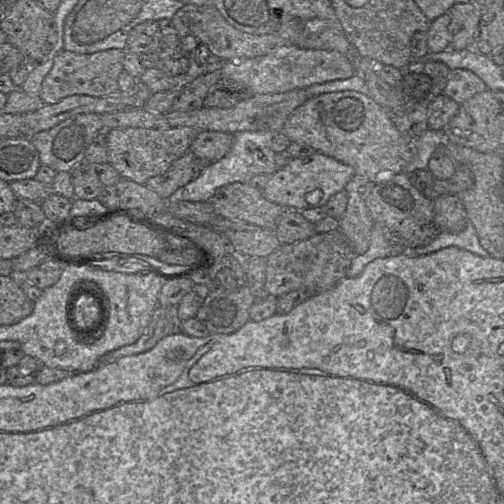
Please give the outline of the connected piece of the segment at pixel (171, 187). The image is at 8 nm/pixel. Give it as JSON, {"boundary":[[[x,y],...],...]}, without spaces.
{"boundary":[[[189,150],[163,174],[148,179],[145,185],[167,200],[177,189],[197,178],[209,164],[209,161],[197,157]]]}

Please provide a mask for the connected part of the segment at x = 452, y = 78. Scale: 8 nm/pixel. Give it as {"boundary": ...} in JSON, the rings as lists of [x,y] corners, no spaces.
{"boundary":[[[466,69],[451,70],[443,95],[463,104],[474,95],[487,90],[488,87],[473,72]]]}

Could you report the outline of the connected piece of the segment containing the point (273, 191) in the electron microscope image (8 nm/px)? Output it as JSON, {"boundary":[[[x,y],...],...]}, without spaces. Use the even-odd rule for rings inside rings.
{"boundary":[[[314,153],[305,158],[295,158],[288,165],[278,169],[263,189],[265,198],[286,209],[303,211],[325,206],[331,196],[344,191],[347,183],[353,178],[354,169],[330,156]]]}

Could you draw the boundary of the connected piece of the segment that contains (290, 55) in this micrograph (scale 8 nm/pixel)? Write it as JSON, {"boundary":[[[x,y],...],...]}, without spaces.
{"boundary":[[[285,45],[264,56],[227,61],[221,70],[221,79],[236,82],[244,87],[249,95],[258,95],[306,89],[316,84],[345,80],[355,74],[355,68],[348,57],[340,52]]]}

